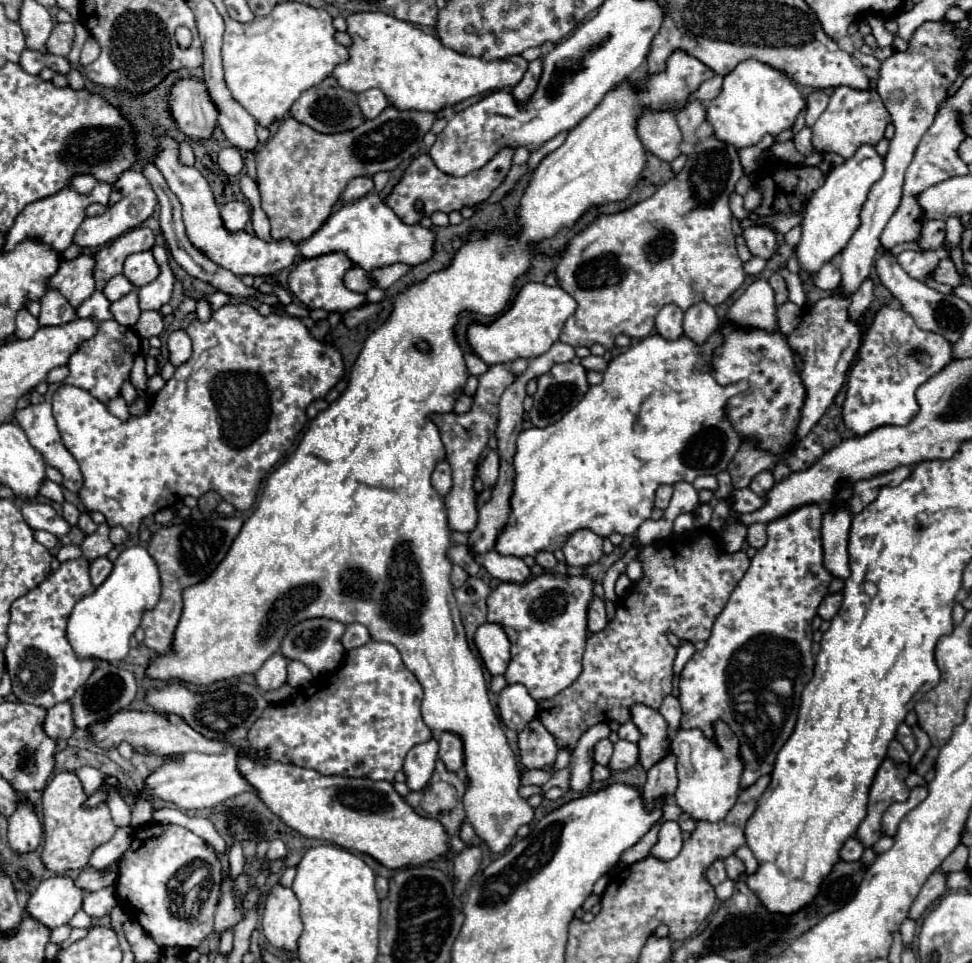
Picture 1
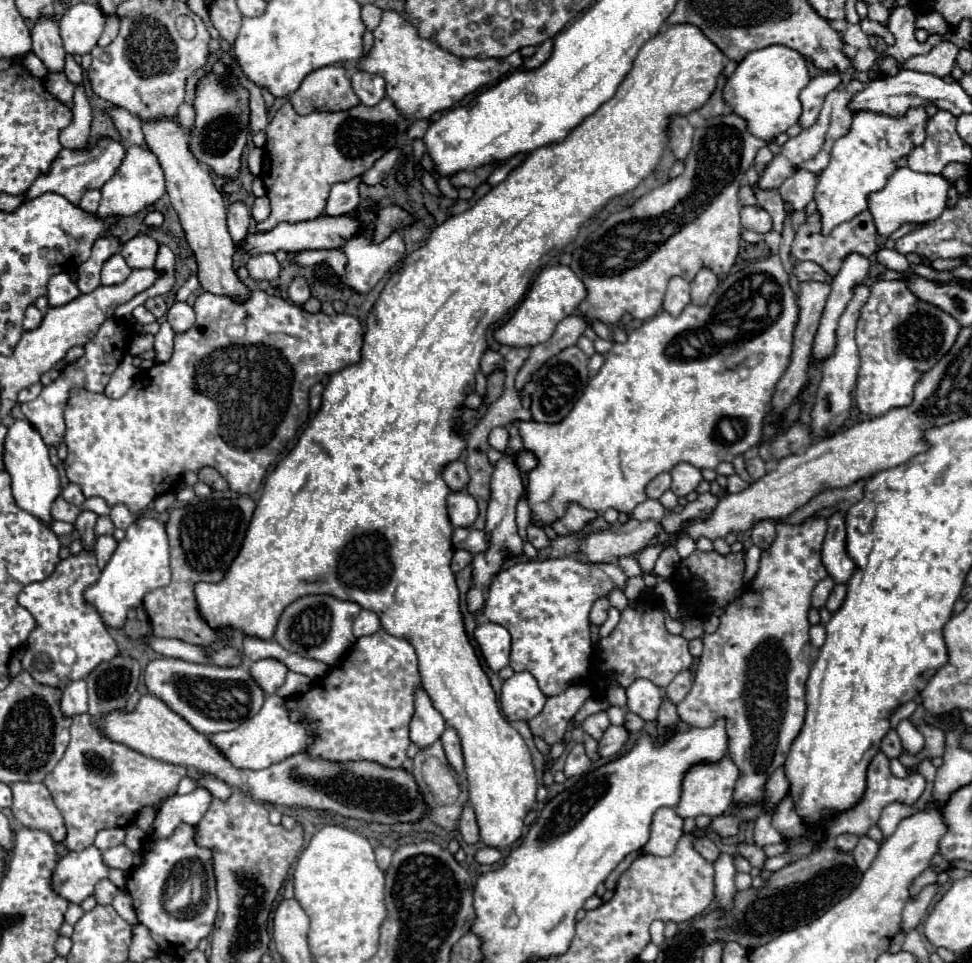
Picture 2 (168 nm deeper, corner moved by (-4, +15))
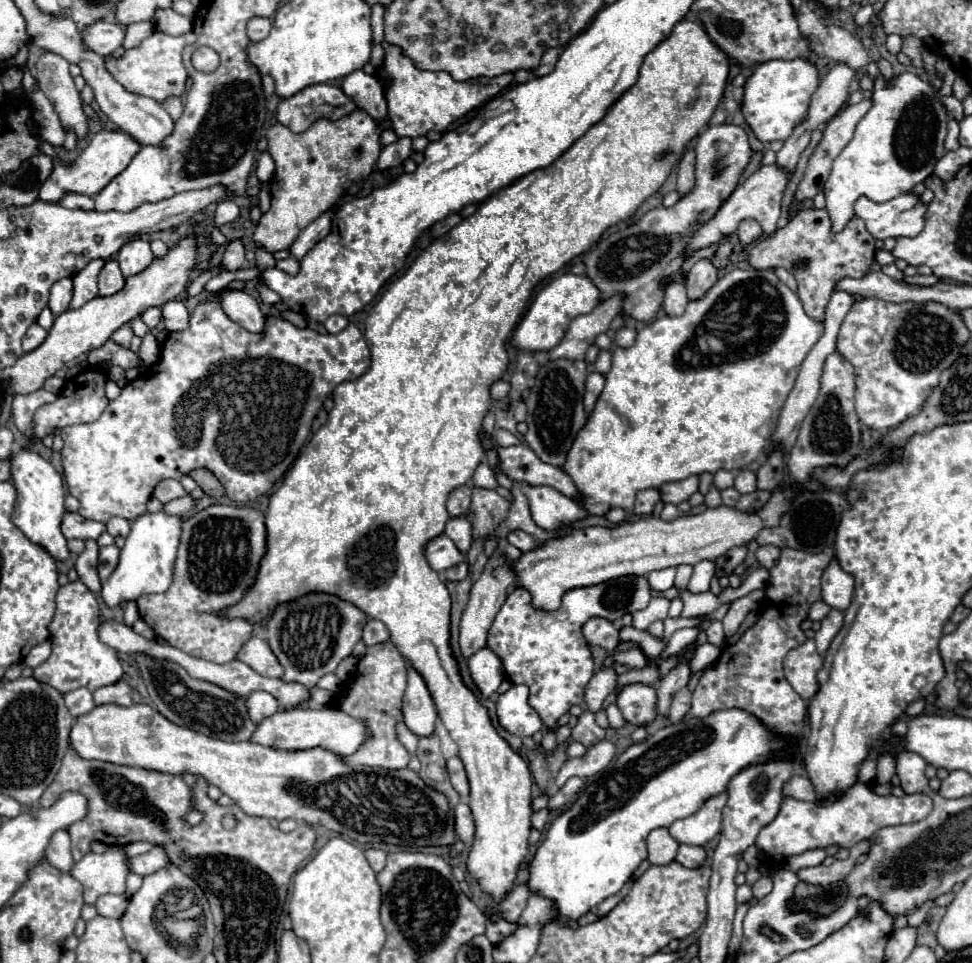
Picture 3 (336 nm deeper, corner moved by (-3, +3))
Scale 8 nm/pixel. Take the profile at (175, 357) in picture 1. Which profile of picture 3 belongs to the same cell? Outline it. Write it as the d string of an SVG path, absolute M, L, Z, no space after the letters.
M171 300L163 306L163 322L169 332L185 330L189 324L189 312L181 300Z

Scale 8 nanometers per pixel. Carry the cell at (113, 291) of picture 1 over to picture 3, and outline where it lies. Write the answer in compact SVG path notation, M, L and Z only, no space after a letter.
M107 260L99 272L99 296L111 296L125 286L125 278L117 260Z

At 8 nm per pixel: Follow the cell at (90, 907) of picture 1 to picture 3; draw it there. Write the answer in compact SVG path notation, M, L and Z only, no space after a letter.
M107 894L107 896L101 896L97 902L95 902L95 908L101 916L107 916L107 918L121 918L121 914L125 912L127 908L127 902L129 898L125 894Z

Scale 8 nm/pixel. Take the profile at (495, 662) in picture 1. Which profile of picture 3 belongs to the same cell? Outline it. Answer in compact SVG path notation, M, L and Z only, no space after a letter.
M481 648L477 654L469 658L469 674L483 698L495 694L499 684L503 682L501 660L489 648Z

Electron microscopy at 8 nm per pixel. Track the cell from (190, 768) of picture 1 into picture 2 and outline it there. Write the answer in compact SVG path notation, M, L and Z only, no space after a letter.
M276 694L268 696L262 710L254 718L246 720L246 724L240 724L238 728L230 732L216 732L210 736L210 740L214 740L218 748L222 748L222 756L226 756L226 760L230 760L234 768L250 768L250 770L268 768L270 764L276 764L278 760L286 760L286 756L302 752L310 744L308 724L290 722L284 702L286 700Z

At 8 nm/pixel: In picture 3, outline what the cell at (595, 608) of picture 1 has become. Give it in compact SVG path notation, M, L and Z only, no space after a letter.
M591 618L585 622L583 626L583 636L587 640L587 644L591 646L601 646L605 650L615 650L617 644L621 642L619 640L619 628L605 620L605 618Z

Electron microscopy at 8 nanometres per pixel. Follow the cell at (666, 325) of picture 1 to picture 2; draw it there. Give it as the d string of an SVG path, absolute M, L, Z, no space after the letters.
M672 278L668 282L668 290L662 304L664 310L670 312L672 316L678 316L678 312L682 312L686 304L690 304L690 284L682 278Z

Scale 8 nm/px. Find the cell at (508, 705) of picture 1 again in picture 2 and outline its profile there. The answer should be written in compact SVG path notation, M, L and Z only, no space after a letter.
M516 672L502 686L500 706L508 720L532 720L544 708L546 696L530 672Z

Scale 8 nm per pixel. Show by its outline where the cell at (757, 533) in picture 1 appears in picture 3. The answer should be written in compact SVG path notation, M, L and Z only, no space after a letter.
M759 546L759 550L757 550L757 560L759 560L761 566L773 568L773 564L779 560L779 554L781 554L781 550L775 548L775 546Z

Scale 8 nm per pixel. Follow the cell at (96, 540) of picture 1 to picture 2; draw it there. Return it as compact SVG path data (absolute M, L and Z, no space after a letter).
M100 516L98 522L96 522L96 526L94 526L94 532L96 532L96 536L112 534L112 532L114 532L114 524L112 524L112 520L110 520L108 516Z

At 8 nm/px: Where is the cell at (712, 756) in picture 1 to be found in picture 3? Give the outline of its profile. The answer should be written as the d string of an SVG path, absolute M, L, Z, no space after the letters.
M727 794L715 796L703 804L699 812L695 812L689 818L675 820L669 826L669 834L679 844L693 844L693 846L705 846L709 840L713 840L721 830L721 810L727 802Z

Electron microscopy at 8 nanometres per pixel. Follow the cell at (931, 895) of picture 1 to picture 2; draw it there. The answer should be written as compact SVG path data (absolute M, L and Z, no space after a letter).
M936 882L928 884L928 886L922 888L922 892L918 896L914 896L914 898L910 898L906 902L904 914L902 914L902 930L904 932L908 932L908 930L912 930L912 928L916 928L920 924L920 920L926 916L926 910L928 910L936 890L938 890Z

